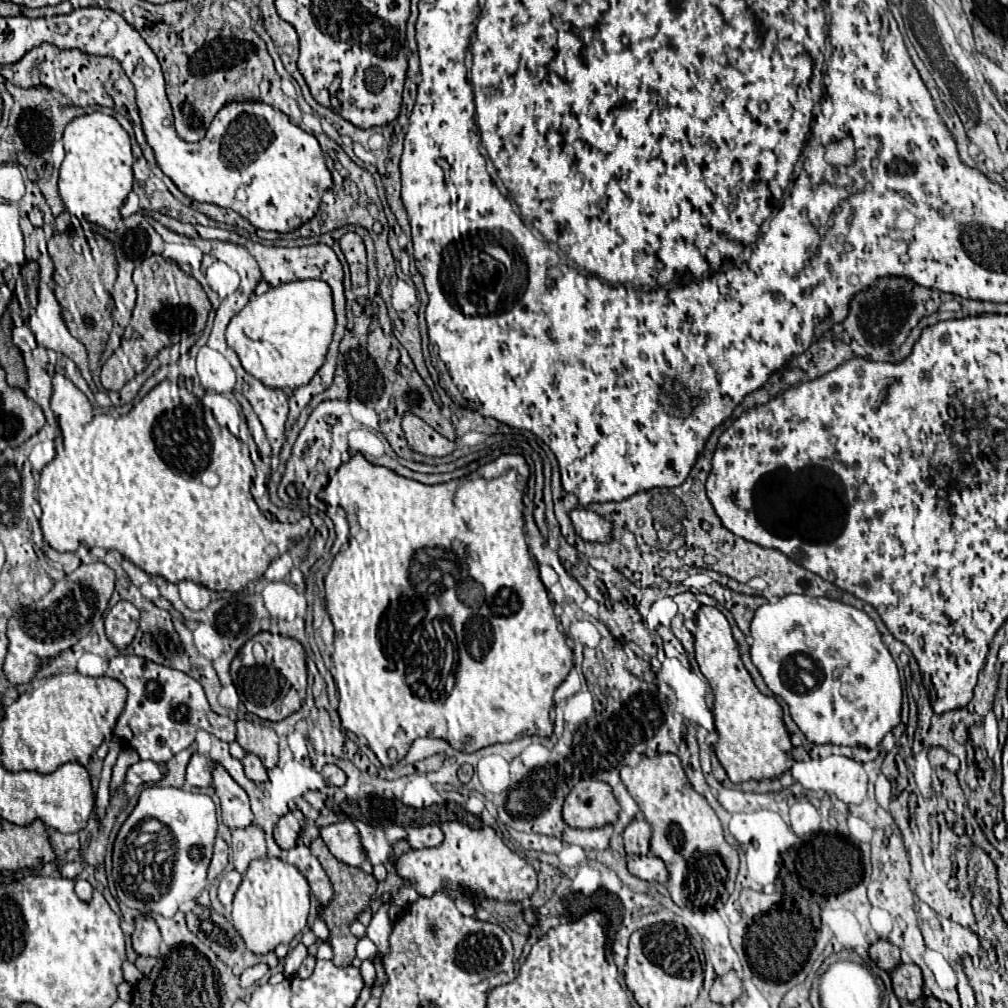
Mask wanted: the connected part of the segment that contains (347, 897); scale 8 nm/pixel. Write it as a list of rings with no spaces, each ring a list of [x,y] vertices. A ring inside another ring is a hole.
[[[321,838],[313,840],[311,852],[313,852],[313,856],[321,862],[321,866],[325,868],[325,872],[327,872],[331,884],[333,884],[333,890],[335,890],[333,902],[331,902],[331,904],[323,910],[323,914],[321,914],[321,920],[325,920],[325,924],[327,924],[327,928],[329,928],[329,932],[331,932],[331,948],[333,948],[333,952],[335,952],[333,964],[337,964],[337,966],[349,966],[349,964],[353,962],[353,958],[355,958],[355,946],[357,946],[357,942],[359,942],[359,940],[353,938],[353,934],[349,932],[349,926],[351,926],[351,922],[365,910],[365,906],[369,904],[371,896],[373,896],[375,890],[377,890],[377,880],[375,880],[371,874],[363,872],[361,868],[353,868],[353,866],[347,866],[347,864],[339,862],[339,860],[327,850],[327,846],[325,846],[325,842],[323,842]]]

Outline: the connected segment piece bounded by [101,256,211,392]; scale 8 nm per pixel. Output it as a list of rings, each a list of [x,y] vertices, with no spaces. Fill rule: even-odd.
[[[151,256],[139,268],[135,268],[133,282],[137,286],[137,306],[133,310],[131,324],[125,328],[119,348],[101,368],[101,384],[109,392],[121,390],[138,372],[145,370],[161,348],[179,342],[181,330],[199,336],[211,312],[211,302],[201,284],[193,276],[181,272],[175,262],[161,256]],[[130,362],[136,374],[129,367]]]

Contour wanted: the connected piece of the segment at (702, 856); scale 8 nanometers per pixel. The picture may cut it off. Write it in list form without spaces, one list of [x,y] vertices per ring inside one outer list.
[[[657,754],[653,758],[643,756],[637,766],[625,766],[621,770],[621,780],[627,786],[633,800],[639,804],[641,812],[645,814],[645,820],[653,828],[651,836],[651,852],[661,858],[667,866],[669,880],[667,890],[673,898],[673,902],[679,908],[689,908],[693,912],[709,912],[709,910],[721,910],[727,902],[727,898],[733,894],[735,876],[739,870],[739,858],[733,846],[729,846],[723,838],[723,828],[713,812],[713,808],[707,804],[703,796],[699,796],[693,786],[689,784],[681,760],[675,754]]]

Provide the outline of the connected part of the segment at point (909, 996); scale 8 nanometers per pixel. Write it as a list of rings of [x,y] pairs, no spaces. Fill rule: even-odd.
[[[899,964],[893,972],[891,972],[891,982],[893,982],[893,990],[897,994],[897,998],[907,1000],[907,1002],[915,1002],[917,998],[923,996],[923,978],[921,978],[921,970],[917,964]]]

